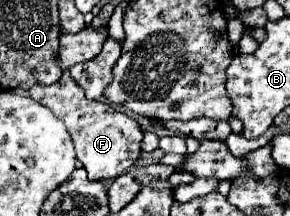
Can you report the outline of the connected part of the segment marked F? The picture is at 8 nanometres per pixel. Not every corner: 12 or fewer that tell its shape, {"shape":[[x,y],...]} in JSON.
{"shape":[[69,71],[29,95],[65,123],[89,179],[137,161],[143,131]]}

